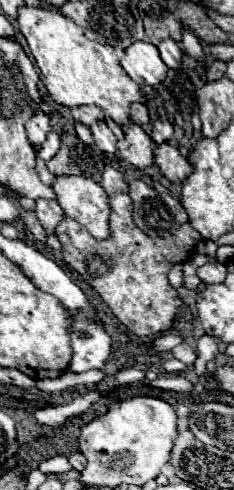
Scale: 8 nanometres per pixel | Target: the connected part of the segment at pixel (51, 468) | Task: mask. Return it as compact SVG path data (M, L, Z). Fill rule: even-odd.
M55 456L51 460L45 460L39 464L39 470L43 474L63 474L63 472L69 472L71 470L71 464L67 462L65 456Z

